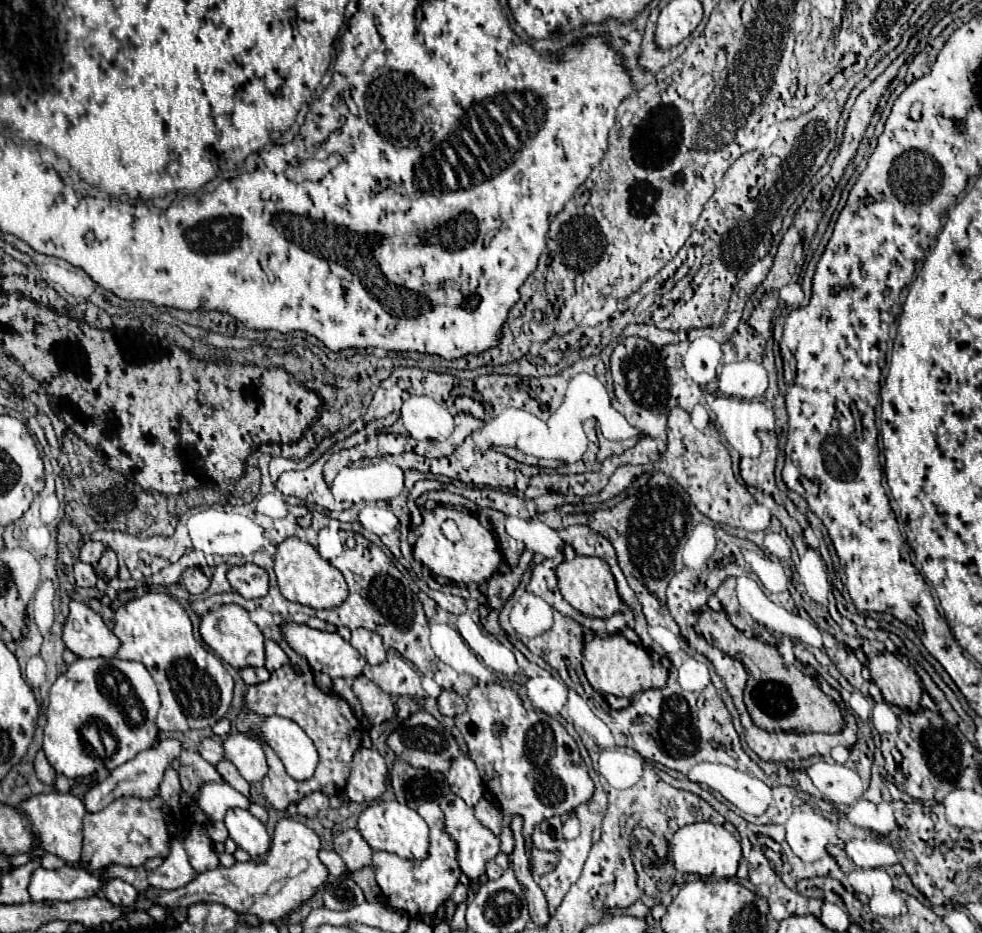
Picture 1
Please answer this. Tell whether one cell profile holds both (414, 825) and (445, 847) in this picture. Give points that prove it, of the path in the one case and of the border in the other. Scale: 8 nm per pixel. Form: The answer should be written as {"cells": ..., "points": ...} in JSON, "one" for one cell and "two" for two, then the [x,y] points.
{"cells":"two","points":[[374,851],[390,852],[407,860],[424,860],[428,858],[430,830],[427,821],[416,809]]}

